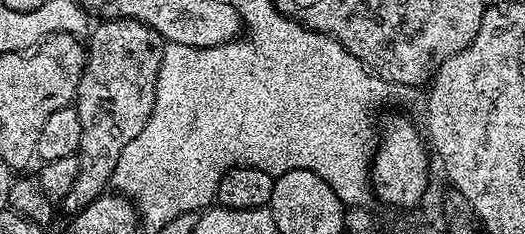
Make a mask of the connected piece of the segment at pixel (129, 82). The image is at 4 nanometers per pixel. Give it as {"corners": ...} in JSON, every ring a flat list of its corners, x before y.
{"corners":[[107,18,97,23,94,31,89,31,86,67,78,85,76,109,80,116,80,148,76,155,80,164,80,172,75,183,60,200,60,206,67,210,67,215,78,214,88,204,92,204,99,196,107,193,110,177,116,168,116,160,120,160,120,152,128,148,131,140,136,140,140,132,144,132,144,124,148,124,148,116,152,116,152,108,156,104,156,80,160,72,160,64,164,56,166,42,148,24,140,24,131,18]]}

